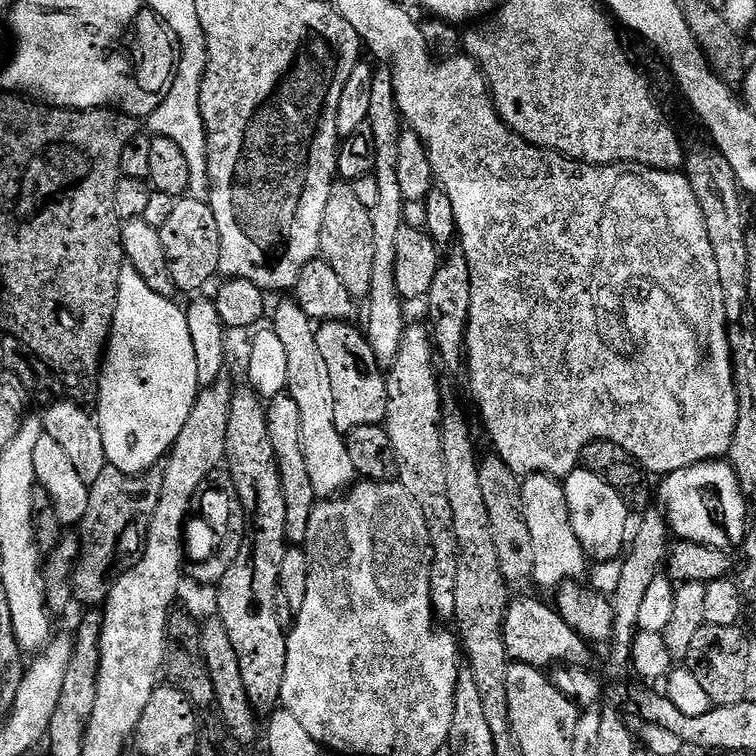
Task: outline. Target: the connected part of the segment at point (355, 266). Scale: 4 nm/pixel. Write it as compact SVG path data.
M337 182L332 186L330 202L326 202L326 214L322 218L320 256L334 268L352 297L368 297L370 281L374 279L374 222L372 210L362 206L351 183Z

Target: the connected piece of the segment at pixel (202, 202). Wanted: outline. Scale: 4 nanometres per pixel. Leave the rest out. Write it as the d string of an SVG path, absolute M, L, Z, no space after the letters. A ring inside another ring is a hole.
M191 194L177 199L166 226L160 228L160 237L162 250L166 252L166 262L170 266L170 278L174 278L174 286L181 293L196 292L206 287L208 280L217 279L220 271L218 222L207 199Z

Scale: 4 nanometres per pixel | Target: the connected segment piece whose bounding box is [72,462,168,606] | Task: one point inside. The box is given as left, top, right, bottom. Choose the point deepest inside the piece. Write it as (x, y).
(112, 533)

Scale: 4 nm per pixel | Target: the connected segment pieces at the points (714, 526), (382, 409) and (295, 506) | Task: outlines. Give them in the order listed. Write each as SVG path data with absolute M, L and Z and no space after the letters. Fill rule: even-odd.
M709 460L707 464L695 464L677 472L667 473L664 480L658 484L658 504L664 513L664 518L673 537L682 540L693 540L699 544L709 544L712 548L731 549L731 544L743 545L749 535L748 529L748 504L731 464L720 460Z
M325 320L316 328L318 350L330 374L334 390L334 422L347 434L358 426L383 424L388 409L388 382L385 369L378 362L367 335L347 320Z
M287 390L267 401L266 426L282 478L282 498L286 498L286 538L289 545L300 546L306 538L306 530L310 527L310 514L314 514L318 498L314 494L314 485L310 482L306 454L302 454L302 414L298 410L298 402L294 402Z

